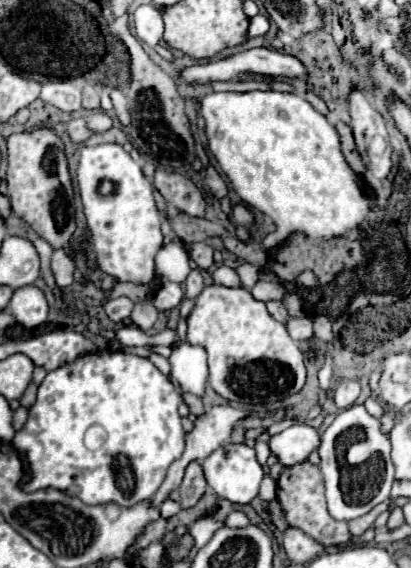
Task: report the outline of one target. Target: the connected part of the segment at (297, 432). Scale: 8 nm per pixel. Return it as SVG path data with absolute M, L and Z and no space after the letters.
M296 424L290 426L268 440L270 454L276 456L284 466L300 464L308 458L312 450L316 450L320 444L320 432L316 428Z

